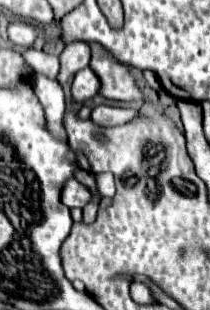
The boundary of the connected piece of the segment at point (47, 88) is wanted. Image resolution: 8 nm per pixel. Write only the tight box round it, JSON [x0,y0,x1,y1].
[32,75,66,141]

